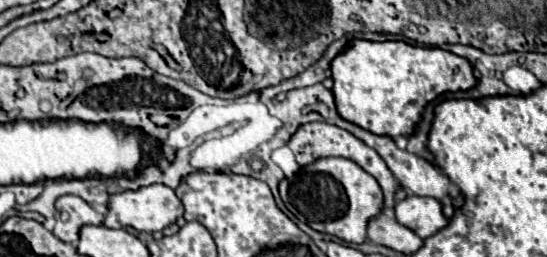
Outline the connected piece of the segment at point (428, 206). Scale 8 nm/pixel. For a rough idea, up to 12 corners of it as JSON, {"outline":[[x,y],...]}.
{"outline":[[408,195],[396,219],[420,239],[448,223],[434,197]]}

